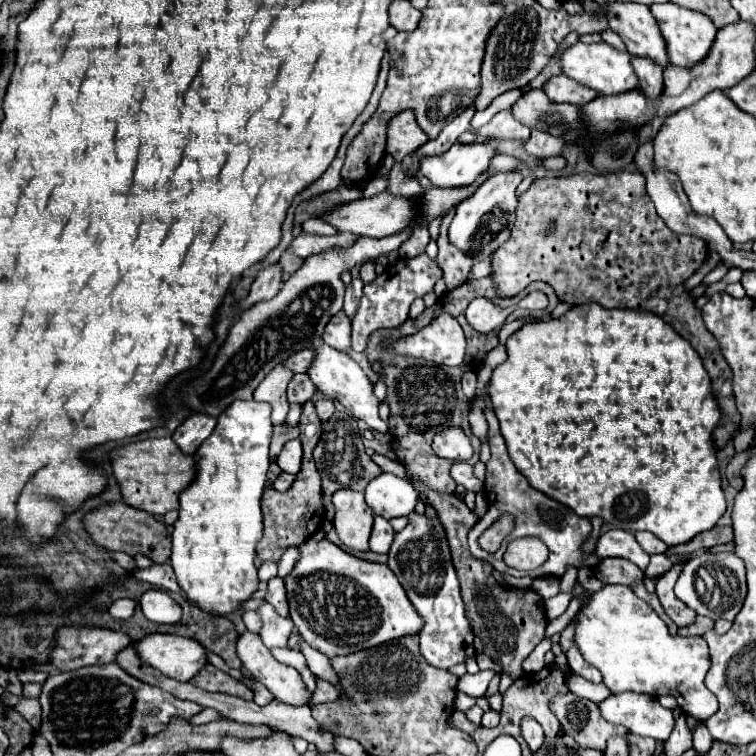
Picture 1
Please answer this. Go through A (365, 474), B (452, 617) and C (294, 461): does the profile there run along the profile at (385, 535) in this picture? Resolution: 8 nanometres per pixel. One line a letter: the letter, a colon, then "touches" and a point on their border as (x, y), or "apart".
A: apart
B: touches (391, 542)
C: apart

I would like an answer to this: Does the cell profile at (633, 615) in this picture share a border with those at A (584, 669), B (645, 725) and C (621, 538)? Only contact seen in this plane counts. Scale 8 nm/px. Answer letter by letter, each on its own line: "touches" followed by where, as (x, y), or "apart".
A: touches (589, 662)
B: touches (636, 691)
C: apart

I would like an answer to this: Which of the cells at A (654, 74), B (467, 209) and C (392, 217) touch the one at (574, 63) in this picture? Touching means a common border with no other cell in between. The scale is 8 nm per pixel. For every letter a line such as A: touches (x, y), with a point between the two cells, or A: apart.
A: touches (634, 71)
B: apart
C: apart

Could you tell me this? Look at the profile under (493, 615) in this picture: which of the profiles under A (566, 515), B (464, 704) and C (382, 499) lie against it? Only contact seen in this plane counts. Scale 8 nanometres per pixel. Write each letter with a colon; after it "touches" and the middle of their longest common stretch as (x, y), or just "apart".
A: touches (475, 556)
B: apart
C: touches (414, 488)

